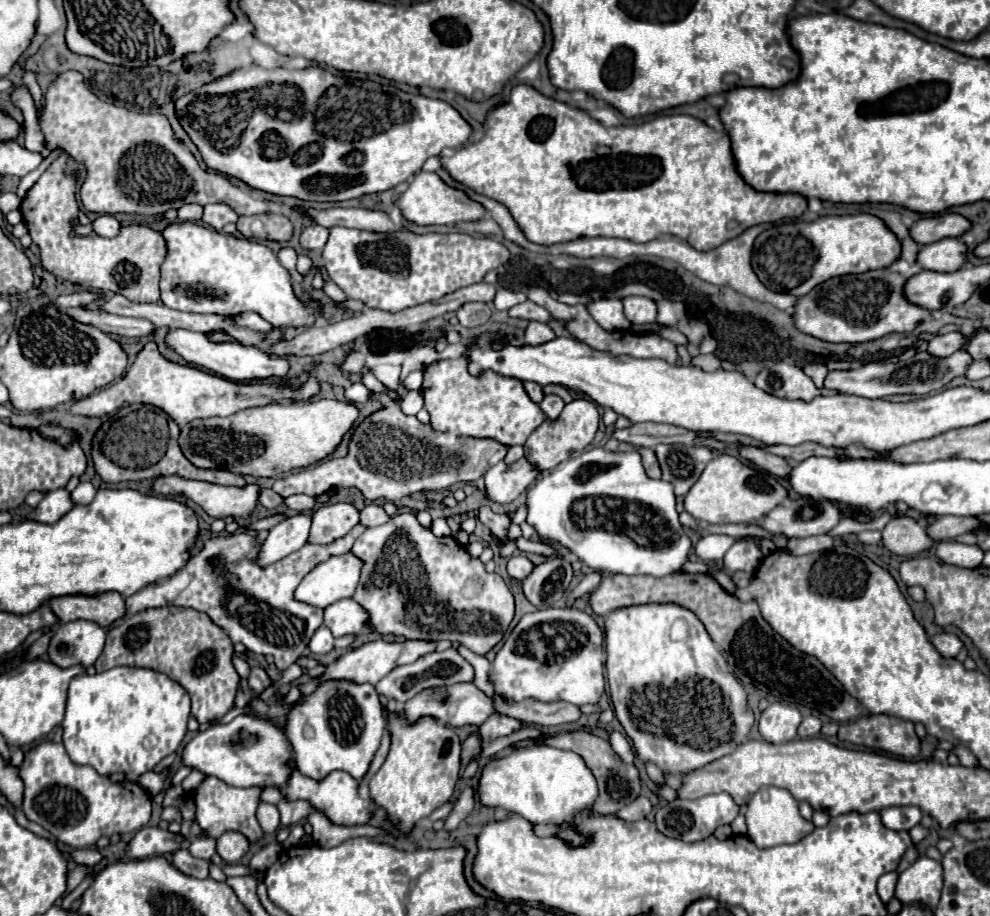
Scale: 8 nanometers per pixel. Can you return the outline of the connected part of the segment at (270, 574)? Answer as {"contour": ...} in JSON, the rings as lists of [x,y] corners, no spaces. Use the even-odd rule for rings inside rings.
{"contour":[[[356,525],[348,535],[328,545],[306,543],[300,551],[294,551],[292,555],[268,567],[260,567],[256,563],[262,543],[254,533],[238,531],[232,535],[214,537],[192,555],[188,565],[180,573],[176,573],[176,577],[170,577],[168,581],[156,585],[148,585],[148,589],[142,589],[140,593],[128,597],[126,615],[120,617],[116,625],[146,607],[190,607],[206,613],[232,637],[232,643],[244,643],[250,651],[258,655],[272,655],[278,669],[288,669],[308,647],[314,631],[324,623],[322,609],[310,607],[308,603],[294,599],[296,587],[300,585],[304,575],[310,573],[316,565],[334,555],[348,553],[354,541],[364,531],[364,525]],[[252,599],[254,603],[264,601],[266,605],[252,605]]]}

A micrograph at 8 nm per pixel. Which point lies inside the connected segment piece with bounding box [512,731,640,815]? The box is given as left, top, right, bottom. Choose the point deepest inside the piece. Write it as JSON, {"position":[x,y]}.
{"position":[618,783]}

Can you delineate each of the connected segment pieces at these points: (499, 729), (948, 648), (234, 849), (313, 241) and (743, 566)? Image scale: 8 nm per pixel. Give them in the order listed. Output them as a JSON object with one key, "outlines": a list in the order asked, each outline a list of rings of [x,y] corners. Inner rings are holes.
{"outlines":[[[[492,715],[488,717],[488,721],[484,721],[484,725],[480,725],[480,733],[484,737],[484,741],[492,741],[496,737],[504,737],[514,733],[516,729],[520,729],[522,723],[504,715]]],[[[942,631],[942,633],[932,637],[932,643],[936,645],[936,649],[940,649],[940,653],[944,657],[956,657],[960,653],[960,649],[962,649],[962,641],[960,641],[960,637],[956,633]]],[[[226,831],[216,841],[216,851],[226,863],[238,863],[246,855],[248,847],[250,847],[248,839],[242,833],[236,833],[236,831]]],[[[308,225],[300,235],[300,245],[304,249],[322,249],[328,241],[328,229],[322,225]]],[[[736,541],[728,553],[724,555],[724,569],[736,569],[736,571],[748,571],[756,573],[760,567],[764,555],[752,541]]]]}

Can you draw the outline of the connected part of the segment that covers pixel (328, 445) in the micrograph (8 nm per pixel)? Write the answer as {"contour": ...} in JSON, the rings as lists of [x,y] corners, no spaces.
{"contour":[[[336,399],[244,409],[232,417],[190,421],[182,427],[180,449],[192,465],[202,469],[228,469],[240,475],[278,477],[292,469],[320,463],[324,457],[332,455],[358,415],[360,411],[354,403]]]}

